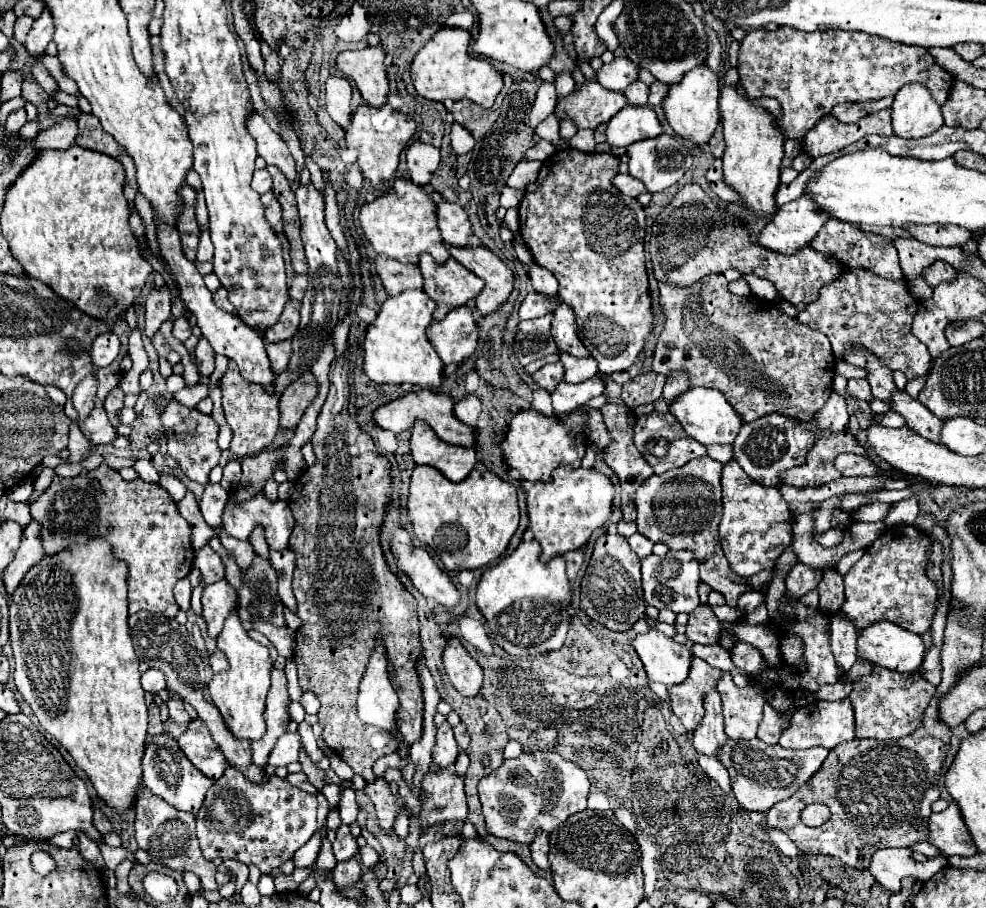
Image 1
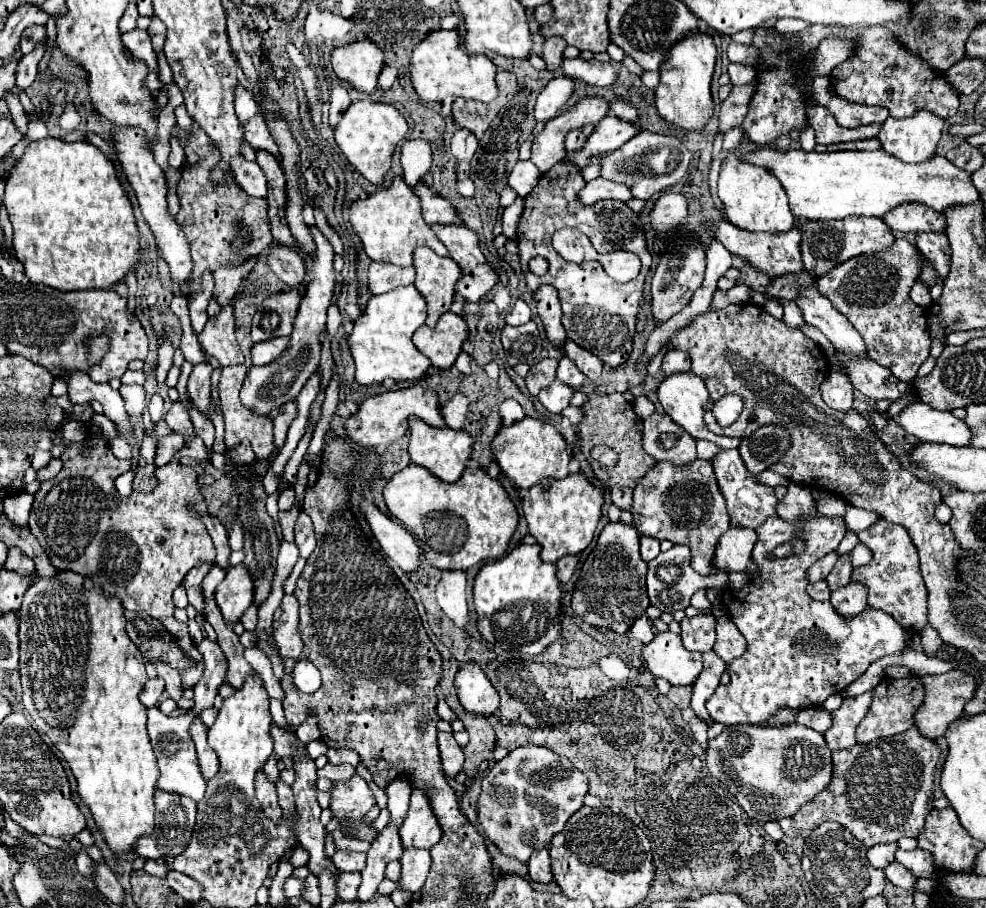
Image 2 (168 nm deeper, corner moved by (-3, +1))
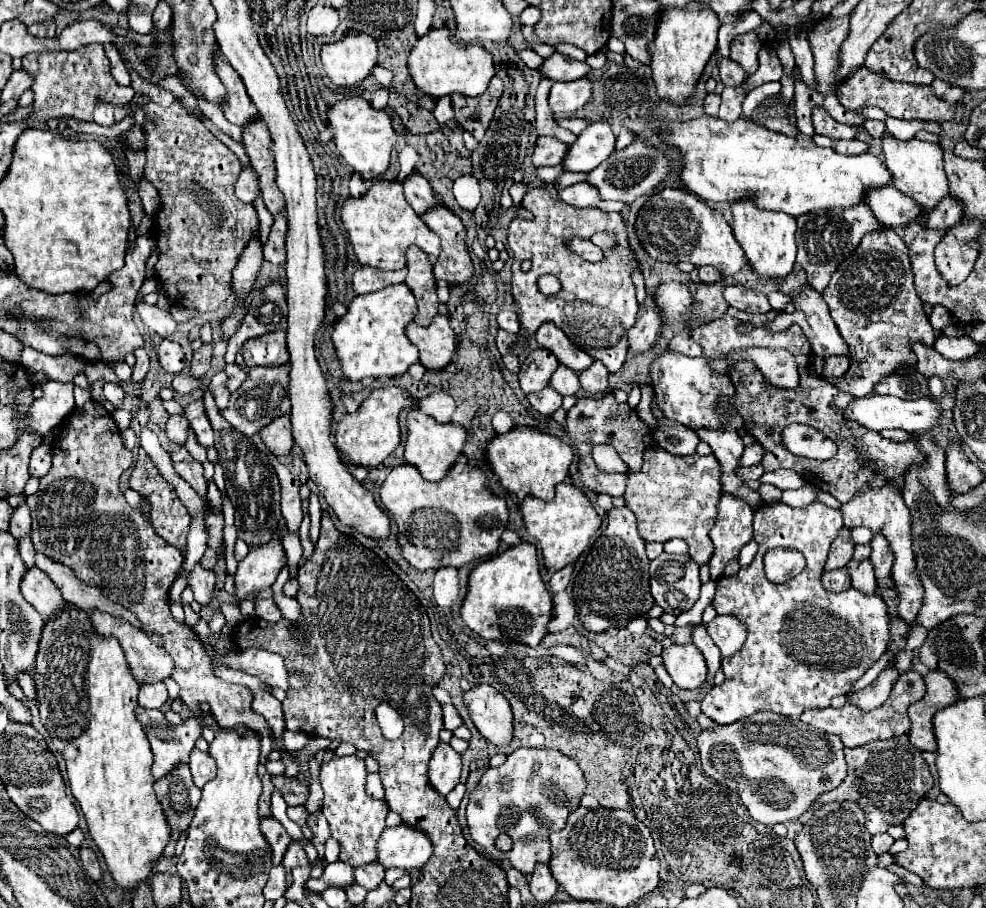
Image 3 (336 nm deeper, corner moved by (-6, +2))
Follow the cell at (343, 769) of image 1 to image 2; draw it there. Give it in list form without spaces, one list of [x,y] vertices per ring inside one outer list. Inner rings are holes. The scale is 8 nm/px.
[[[329,748],[327,750],[327,760],[329,760],[329,764],[351,764],[351,766],[357,766],[359,764],[359,754],[355,750]]]

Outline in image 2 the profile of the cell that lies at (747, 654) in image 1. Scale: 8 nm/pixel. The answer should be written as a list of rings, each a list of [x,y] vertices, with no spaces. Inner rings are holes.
[[[719,616],[717,618],[717,640],[713,650],[725,660],[731,662],[733,658],[745,654],[747,650],[747,642],[743,638],[743,634],[739,632],[739,628],[731,622],[729,616]]]

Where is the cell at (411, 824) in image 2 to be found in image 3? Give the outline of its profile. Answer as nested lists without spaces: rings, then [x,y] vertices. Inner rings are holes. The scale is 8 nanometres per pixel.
[[[400,823],[392,829],[384,829],[378,841],[378,861],[386,869],[422,867],[430,859],[432,851],[434,847],[430,845],[430,837],[426,837],[422,829],[414,829],[406,823]]]

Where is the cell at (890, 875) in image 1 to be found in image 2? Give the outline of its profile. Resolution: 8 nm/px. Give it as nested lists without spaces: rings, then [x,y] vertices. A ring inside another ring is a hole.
[[[877,844],[867,850],[867,858],[875,868],[885,868],[887,864],[891,864],[895,860],[895,856],[893,856],[895,850],[897,850],[895,844]]]

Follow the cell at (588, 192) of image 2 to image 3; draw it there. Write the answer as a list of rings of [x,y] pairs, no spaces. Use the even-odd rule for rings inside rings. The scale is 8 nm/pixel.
[[[576,183],[572,187],[566,187],[562,191],[558,191],[558,197],[574,207],[594,207],[596,203],[602,201],[602,197],[598,197],[598,189],[594,189],[594,185],[586,185],[586,183]]]

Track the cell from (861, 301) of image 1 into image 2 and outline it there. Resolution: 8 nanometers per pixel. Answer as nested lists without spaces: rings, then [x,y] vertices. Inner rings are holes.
[[[897,238],[891,248],[855,256],[817,280],[819,292],[823,292],[861,334],[867,356],[889,368],[893,376],[903,382],[911,382],[917,376],[919,366],[929,358],[931,348],[931,338],[925,330],[927,312],[917,308],[909,298],[915,274],[919,274],[917,248],[903,238]]]

